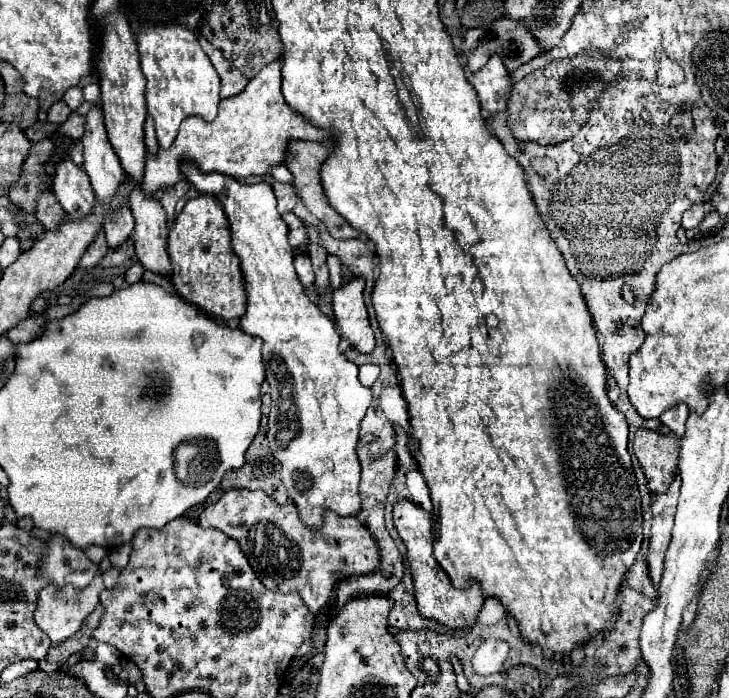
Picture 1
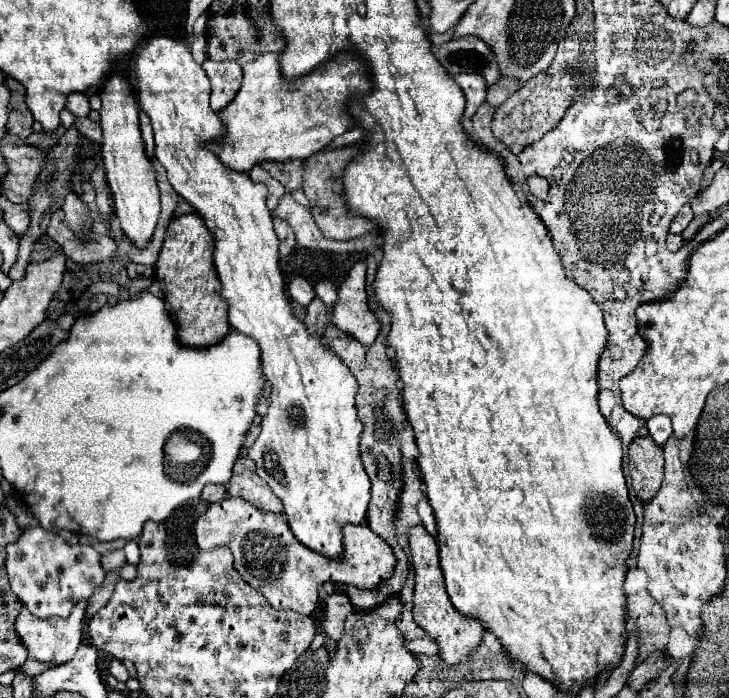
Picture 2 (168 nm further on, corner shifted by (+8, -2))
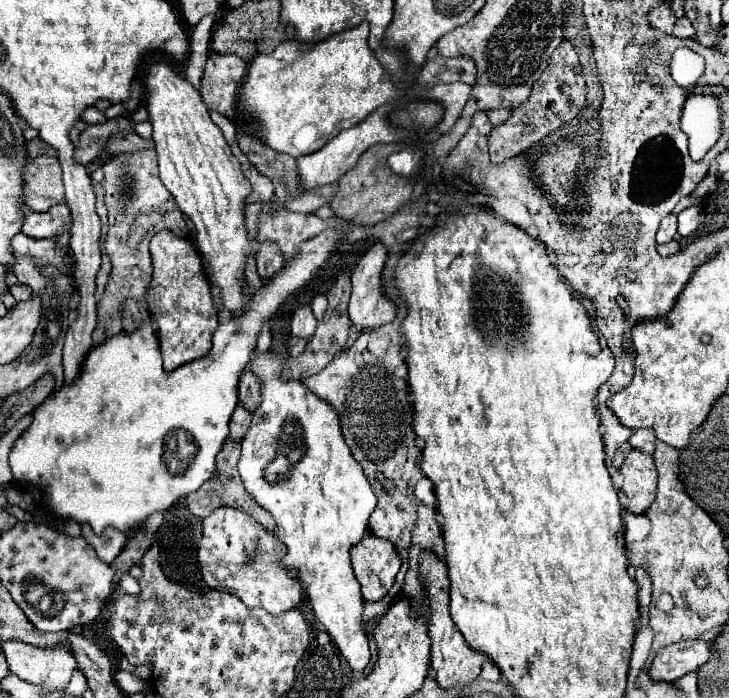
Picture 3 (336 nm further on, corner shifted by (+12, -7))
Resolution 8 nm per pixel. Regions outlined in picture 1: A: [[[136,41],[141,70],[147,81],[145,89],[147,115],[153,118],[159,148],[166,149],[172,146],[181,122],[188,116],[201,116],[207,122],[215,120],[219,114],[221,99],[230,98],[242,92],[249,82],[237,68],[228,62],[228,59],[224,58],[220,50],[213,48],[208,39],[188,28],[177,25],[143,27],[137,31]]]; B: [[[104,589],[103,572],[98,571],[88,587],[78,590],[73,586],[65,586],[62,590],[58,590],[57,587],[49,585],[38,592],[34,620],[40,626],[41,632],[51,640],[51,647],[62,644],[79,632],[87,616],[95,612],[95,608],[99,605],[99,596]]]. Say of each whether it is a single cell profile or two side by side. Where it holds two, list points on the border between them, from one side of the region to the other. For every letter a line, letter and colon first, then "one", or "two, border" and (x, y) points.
A: two, border (198, 35), (199, 46), (219, 77), (219, 95), (221, 98)
B: one

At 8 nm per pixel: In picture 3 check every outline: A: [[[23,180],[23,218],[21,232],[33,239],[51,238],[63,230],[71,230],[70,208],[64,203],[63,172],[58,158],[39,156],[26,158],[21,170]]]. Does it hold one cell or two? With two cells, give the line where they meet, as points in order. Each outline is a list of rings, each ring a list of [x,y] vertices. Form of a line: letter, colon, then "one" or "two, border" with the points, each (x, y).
A: two, border (63, 203), (54, 204), (44, 211), (33, 210), (23, 205)

